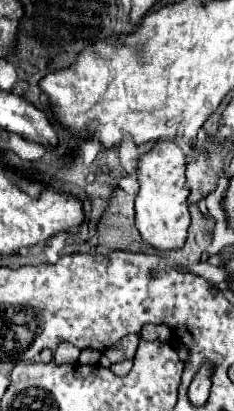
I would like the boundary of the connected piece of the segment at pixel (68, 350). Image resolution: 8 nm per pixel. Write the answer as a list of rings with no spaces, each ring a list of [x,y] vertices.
[[[60,342],[56,352],[54,352],[54,362],[56,364],[78,364],[80,348],[76,348],[70,342]]]

